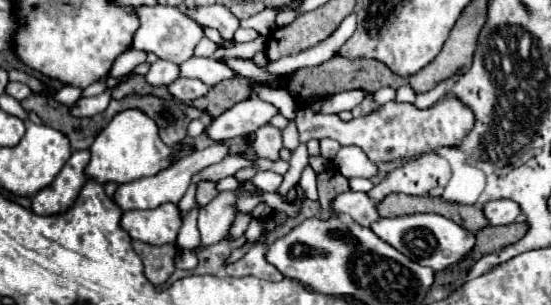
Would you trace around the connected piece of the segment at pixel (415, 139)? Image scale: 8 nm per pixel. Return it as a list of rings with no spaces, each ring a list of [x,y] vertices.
[[[443,97],[433,107],[419,111],[411,103],[395,103],[389,101],[379,111],[369,113],[359,119],[351,119],[343,123],[337,115],[321,115],[313,113],[311,109],[297,111],[297,127],[301,135],[301,143],[309,139],[325,139],[331,137],[341,145],[357,145],[365,151],[365,155],[373,163],[381,161],[395,161],[395,159],[411,159],[423,153],[429,153],[437,147],[453,147],[457,145],[473,127],[473,111],[467,109],[461,101],[453,97]]]

